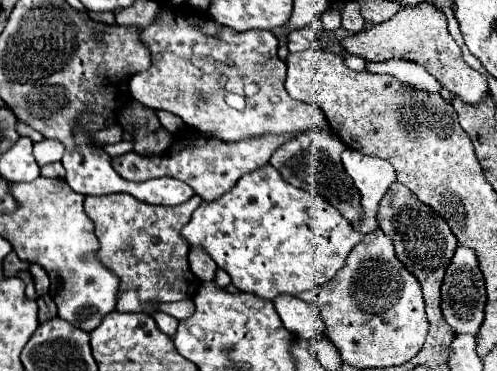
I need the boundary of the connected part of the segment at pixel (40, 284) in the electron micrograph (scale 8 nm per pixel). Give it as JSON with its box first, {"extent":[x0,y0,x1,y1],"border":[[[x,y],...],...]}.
{"extent":[29,265,49,295],"border":[[[35,265],[29,267],[29,273],[31,273],[33,281],[35,281],[35,291],[37,291],[37,295],[45,295],[47,289],[49,289],[49,277],[47,277],[47,273],[45,273],[41,267],[35,267]]]}

